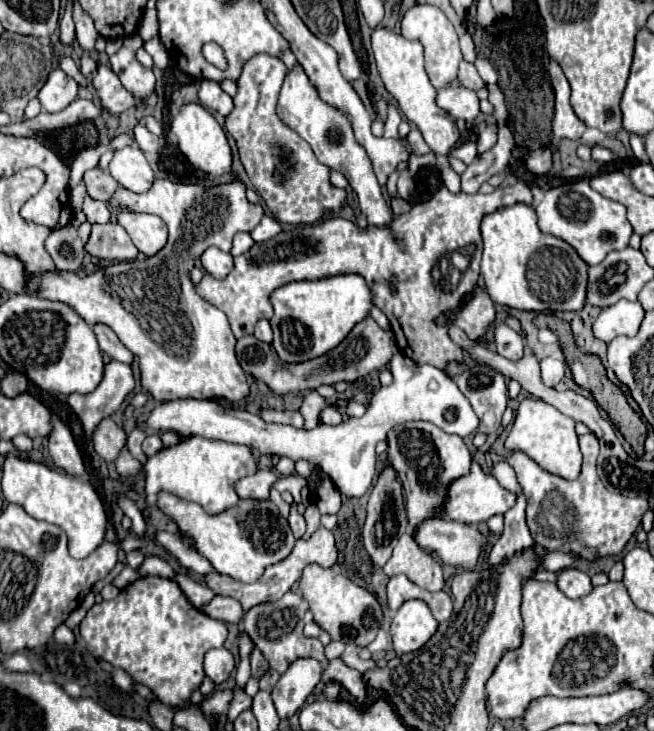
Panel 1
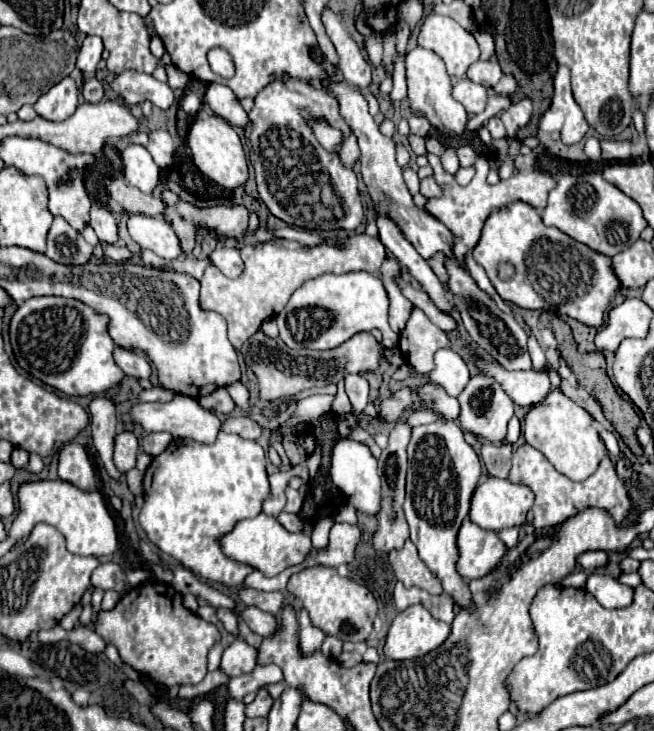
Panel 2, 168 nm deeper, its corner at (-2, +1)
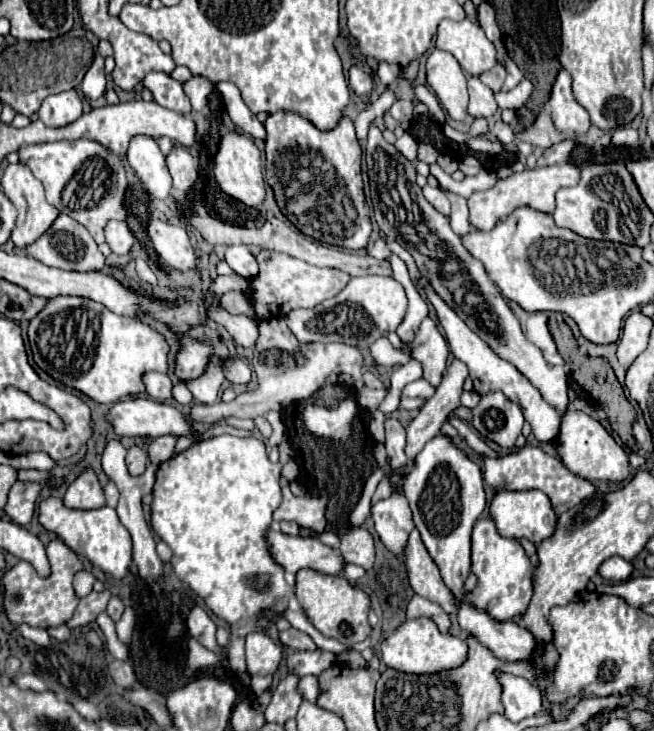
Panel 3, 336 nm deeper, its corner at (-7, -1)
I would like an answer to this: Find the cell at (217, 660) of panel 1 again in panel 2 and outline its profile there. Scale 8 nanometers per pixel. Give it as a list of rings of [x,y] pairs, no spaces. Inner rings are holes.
[[[234,639],[234,643],[230,647],[226,647],[224,655],[222,655],[222,665],[220,669],[228,675],[228,677],[236,677],[236,675],[244,675],[244,673],[252,673],[258,661],[258,651],[256,647],[248,645],[244,639]]]

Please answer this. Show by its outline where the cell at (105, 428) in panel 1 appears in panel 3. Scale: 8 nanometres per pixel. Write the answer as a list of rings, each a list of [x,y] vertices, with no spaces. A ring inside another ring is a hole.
[[[133,445],[129,451],[127,451],[127,469],[131,475],[141,475],[145,471],[145,465],[147,465],[147,453]]]

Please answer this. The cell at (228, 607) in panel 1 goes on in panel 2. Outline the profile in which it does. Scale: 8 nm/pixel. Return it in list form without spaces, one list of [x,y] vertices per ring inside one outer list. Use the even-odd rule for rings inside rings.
[[[246,607],[240,615],[242,615],[242,619],[248,623],[248,627],[250,627],[254,633],[262,635],[262,637],[274,635],[276,629],[278,629],[278,621],[276,621],[276,617],[264,613],[264,611],[256,609],[256,607]]]

